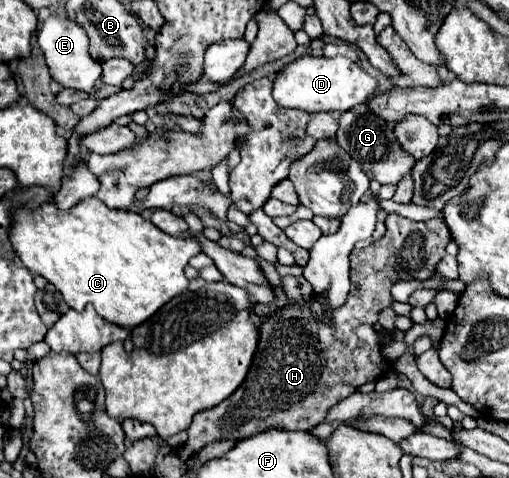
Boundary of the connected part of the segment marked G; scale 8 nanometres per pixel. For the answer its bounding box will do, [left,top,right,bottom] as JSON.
[338,112,414,184]

